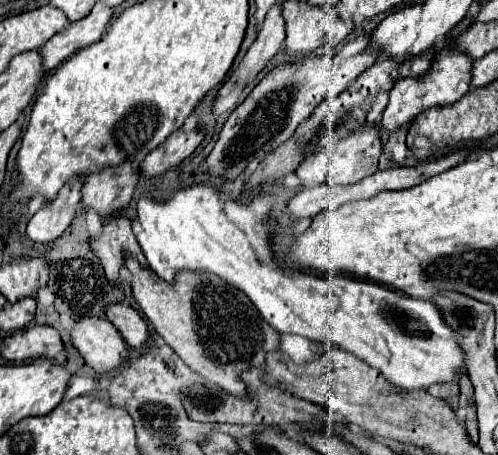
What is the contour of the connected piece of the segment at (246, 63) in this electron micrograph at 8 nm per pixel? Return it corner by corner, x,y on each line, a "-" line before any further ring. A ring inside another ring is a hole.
274,6
266,18
262,28
258,30
256,40
248,48
246,56
242,58
236,76
242,80
246,78
254,68
264,68
266,62
280,50
284,40
284,18
280,18
280,6

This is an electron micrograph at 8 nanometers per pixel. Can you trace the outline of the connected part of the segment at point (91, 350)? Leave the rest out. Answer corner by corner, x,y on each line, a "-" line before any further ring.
78,318
70,330
70,340
86,364
100,374
116,370
128,360
128,344
106,318

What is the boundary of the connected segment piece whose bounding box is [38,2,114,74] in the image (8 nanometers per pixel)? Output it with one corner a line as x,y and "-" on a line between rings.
98,2
86,18
82,18
78,22
72,22
66,30
62,30
52,40
48,40
38,50
40,58
42,58
44,72
46,74
52,72
66,58
70,58
78,50
90,46
92,42
96,42
106,32
106,26
108,26
112,14
114,14
112,8
108,8
104,2

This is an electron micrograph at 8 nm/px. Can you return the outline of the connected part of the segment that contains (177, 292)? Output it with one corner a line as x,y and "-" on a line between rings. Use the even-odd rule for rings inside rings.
126,256
124,260
124,266
132,274
134,300
166,344
208,382
234,396
242,396
242,370
262,366
266,352
278,350
280,344
278,332
264,322
248,296
210,272
180,270
174,282
164,282
152,270
140,266
134,256

